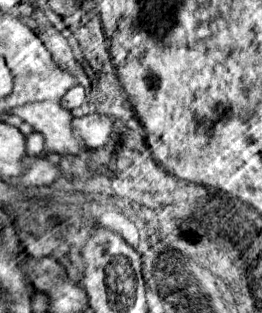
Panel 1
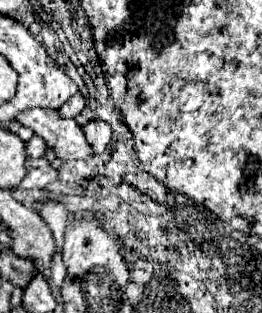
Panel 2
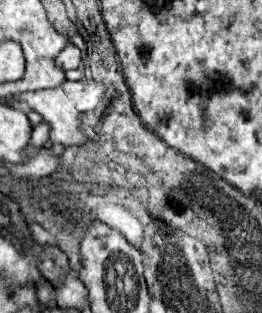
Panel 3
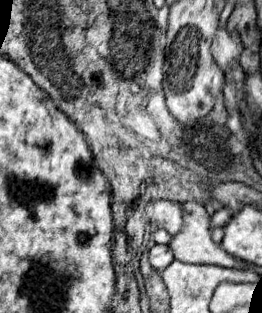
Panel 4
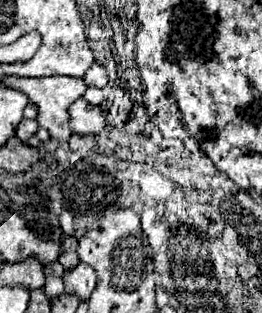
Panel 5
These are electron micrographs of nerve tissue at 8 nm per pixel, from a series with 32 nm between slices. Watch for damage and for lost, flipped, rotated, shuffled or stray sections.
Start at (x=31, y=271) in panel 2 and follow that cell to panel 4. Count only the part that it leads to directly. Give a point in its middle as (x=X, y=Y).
(x=233, y=85)

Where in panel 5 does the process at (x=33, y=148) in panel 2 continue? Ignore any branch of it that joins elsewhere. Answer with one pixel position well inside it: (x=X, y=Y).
(x=28, y=128)

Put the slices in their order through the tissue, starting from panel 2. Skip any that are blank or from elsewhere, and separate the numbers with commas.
2, 1, 3, 4, 5

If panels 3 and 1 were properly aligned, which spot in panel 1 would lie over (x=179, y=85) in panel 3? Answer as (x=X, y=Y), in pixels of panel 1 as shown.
(x=187, y=116)

